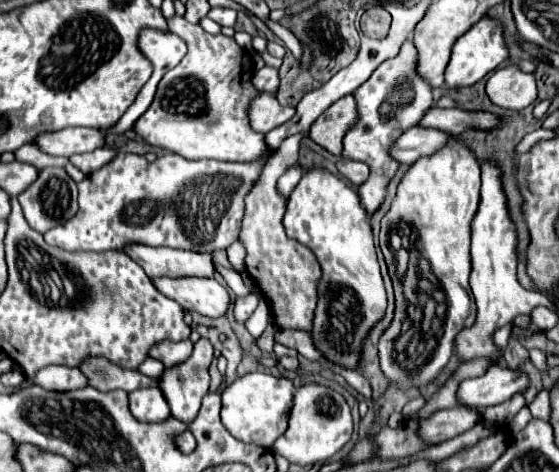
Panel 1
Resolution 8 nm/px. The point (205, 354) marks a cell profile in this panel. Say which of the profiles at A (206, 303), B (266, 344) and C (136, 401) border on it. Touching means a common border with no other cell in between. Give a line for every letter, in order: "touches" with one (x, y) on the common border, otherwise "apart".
A: apart
B: apart
C: touches (165, 400)

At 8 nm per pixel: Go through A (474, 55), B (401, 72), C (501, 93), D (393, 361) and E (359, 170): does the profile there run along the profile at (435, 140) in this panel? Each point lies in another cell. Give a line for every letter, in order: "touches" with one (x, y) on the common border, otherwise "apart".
A: apart
B: touches (395, 142)
C: apart
D: touches (433, 152)
E: apart

